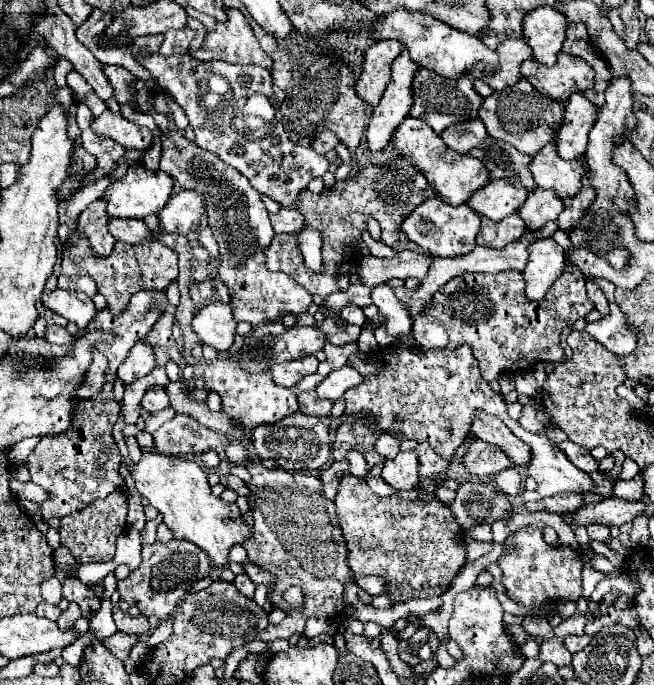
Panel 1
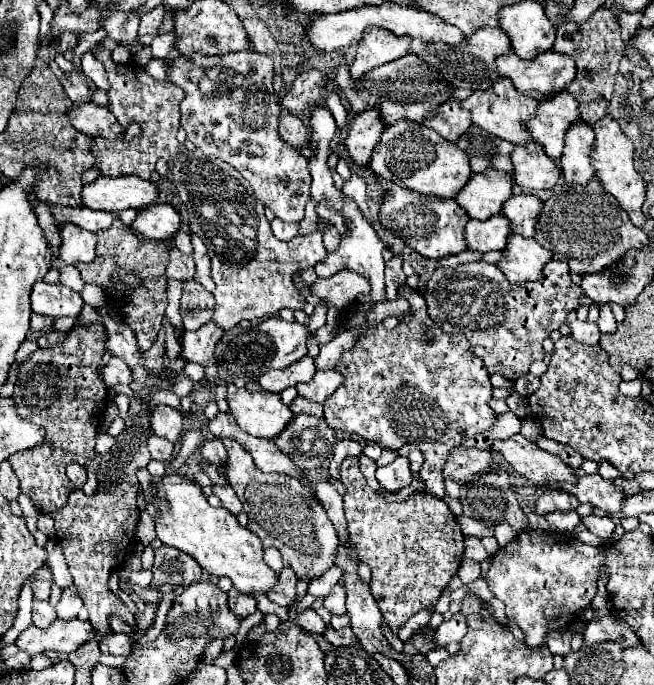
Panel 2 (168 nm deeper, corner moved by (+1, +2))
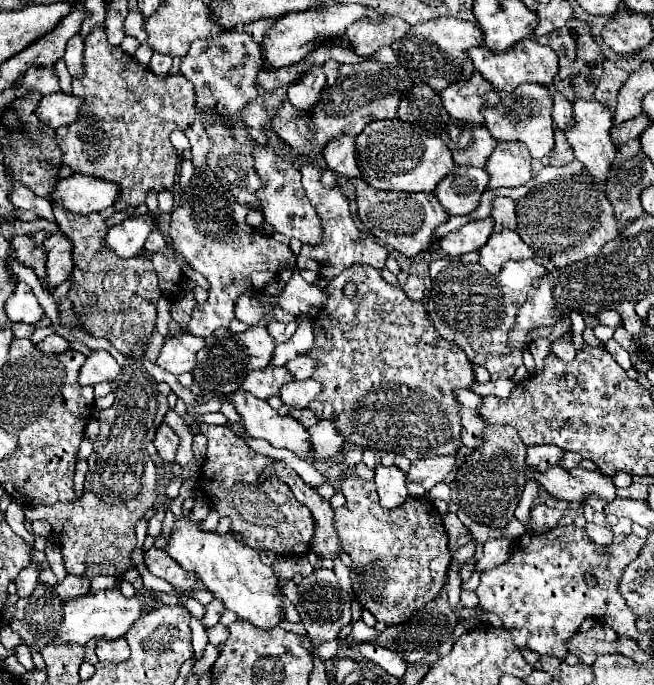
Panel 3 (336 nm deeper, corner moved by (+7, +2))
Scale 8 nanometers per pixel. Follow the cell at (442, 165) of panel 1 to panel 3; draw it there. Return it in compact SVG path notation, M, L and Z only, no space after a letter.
M375 120L357 136L357 160L367 184L377 190L435 192L437 184L455 168L449 148L439 136L421 132L403 120Z

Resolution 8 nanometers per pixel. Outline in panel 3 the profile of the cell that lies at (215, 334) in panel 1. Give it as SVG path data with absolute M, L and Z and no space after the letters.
M181 334L175 338L167 338L157 358L157 366L161 366L163 370L171 374L193 372L193 368L197 368L195 354L203 344L205 344L205 338L193 336L193 334Z

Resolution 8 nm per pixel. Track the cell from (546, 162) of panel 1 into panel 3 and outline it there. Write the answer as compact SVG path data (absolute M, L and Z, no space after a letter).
M501 142L489 156L485 170L491 176L487 188L523 186L533 178L531 156L521 142Z

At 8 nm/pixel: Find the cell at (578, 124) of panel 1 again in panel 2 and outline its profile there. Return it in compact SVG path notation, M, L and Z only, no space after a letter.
M563 90L543 100L535 116L525 122L525 128L533 140L543 146L545 154L557 160L563 152L565 132L575 120L579 120L577 100L567 90Z

